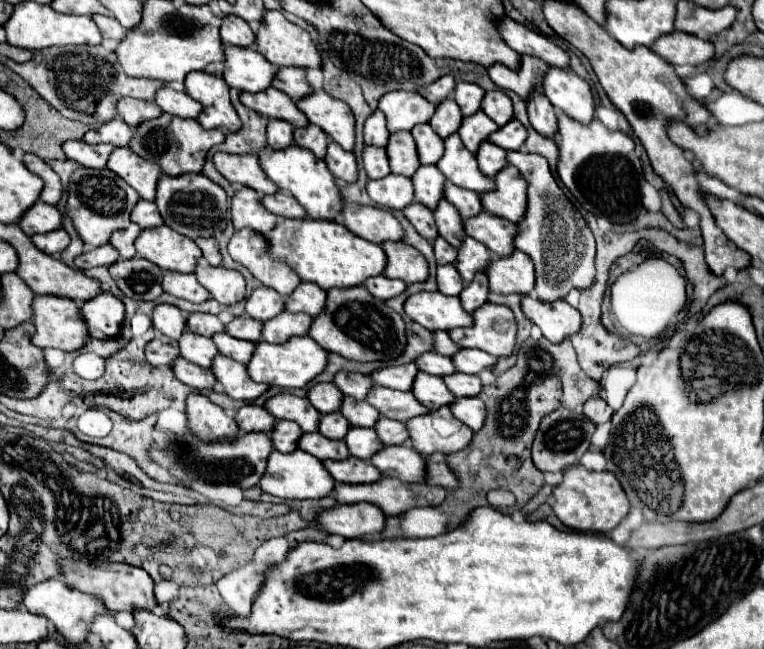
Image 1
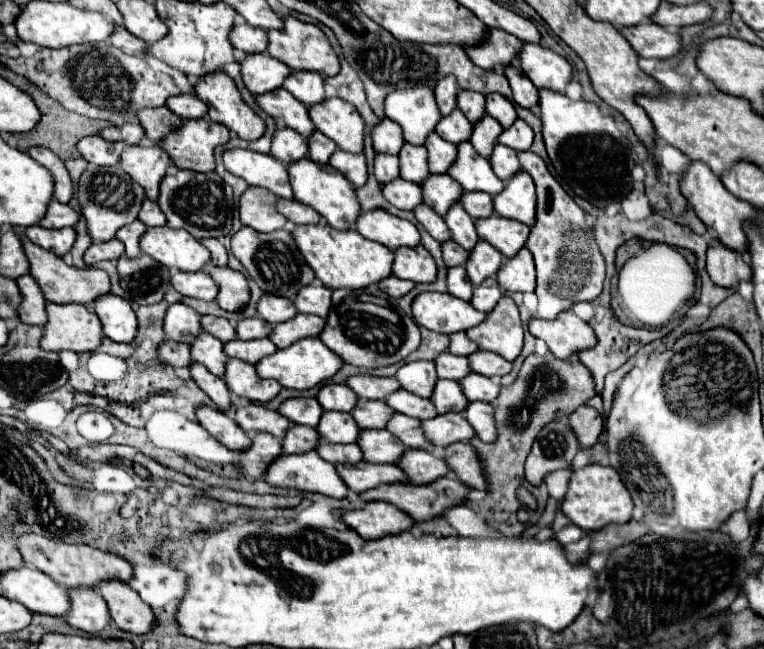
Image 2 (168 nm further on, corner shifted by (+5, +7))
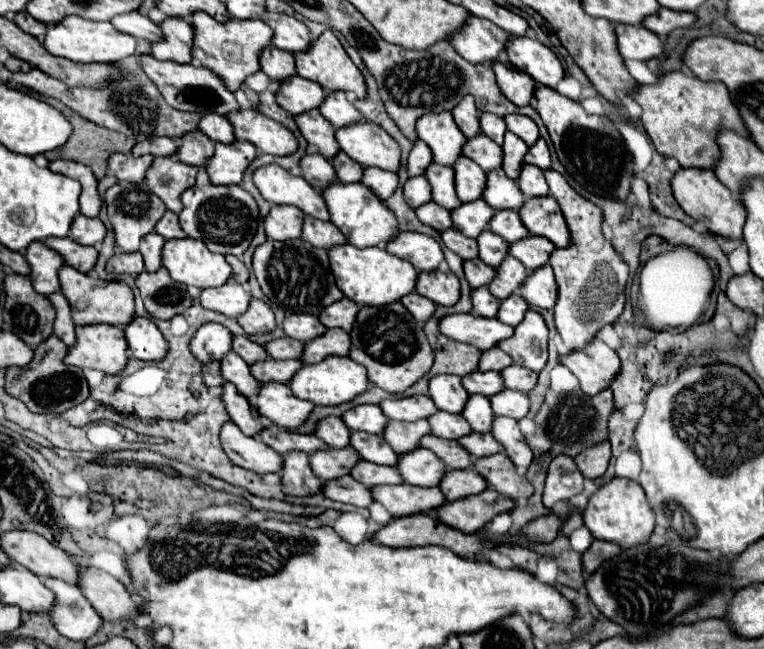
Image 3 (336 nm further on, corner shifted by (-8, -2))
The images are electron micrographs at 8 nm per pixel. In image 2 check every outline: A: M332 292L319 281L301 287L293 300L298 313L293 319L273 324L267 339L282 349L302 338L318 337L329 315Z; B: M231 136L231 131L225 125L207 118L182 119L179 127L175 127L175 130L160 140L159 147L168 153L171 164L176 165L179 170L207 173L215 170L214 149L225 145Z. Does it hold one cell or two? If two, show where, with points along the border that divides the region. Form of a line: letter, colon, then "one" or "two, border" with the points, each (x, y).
A: two, border (298, 313), (313, 313), (324, 318)
B: one

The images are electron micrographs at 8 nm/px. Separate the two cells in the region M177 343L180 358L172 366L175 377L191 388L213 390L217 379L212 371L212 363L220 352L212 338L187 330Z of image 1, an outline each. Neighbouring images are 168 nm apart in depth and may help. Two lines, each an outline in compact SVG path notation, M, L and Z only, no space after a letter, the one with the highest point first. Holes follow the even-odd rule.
M191 330L183 333L177 343L180 348L180 357L206 370L212 369L213 359L220 353L212 338L195 334Z
M178 358L178 361L172 366L172 372L175 377L183 384L196 388L198 390L208 389L213 390L215 382L215 374L212 369L206 370L185 360L185 358Z

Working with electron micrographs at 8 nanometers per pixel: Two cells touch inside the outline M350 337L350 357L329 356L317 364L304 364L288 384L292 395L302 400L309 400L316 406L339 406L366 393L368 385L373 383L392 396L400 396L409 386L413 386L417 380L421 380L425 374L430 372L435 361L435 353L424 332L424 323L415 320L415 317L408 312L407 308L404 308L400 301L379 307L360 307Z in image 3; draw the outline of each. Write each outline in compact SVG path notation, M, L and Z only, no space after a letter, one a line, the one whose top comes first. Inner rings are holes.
M400 301L383 306L360 307L350 332L350 357L367 368L370 383L392 396L400 396L409 386L431 371L435 353L424 332L424 323L415 320Z
M329 356L317 364L304 364L292 377L292 395L302 400L309 400L316 406L339 406L355 400L357 396L368 391L370 380L367 368L357 364L351 357Z

